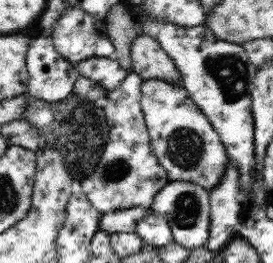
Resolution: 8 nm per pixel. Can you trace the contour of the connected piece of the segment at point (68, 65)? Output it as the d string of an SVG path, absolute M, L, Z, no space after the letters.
M52 37L31 39L26 52L26 94L30 99L60 102L73 94L74 82L80 76L76 63L66 60L54 47Z

